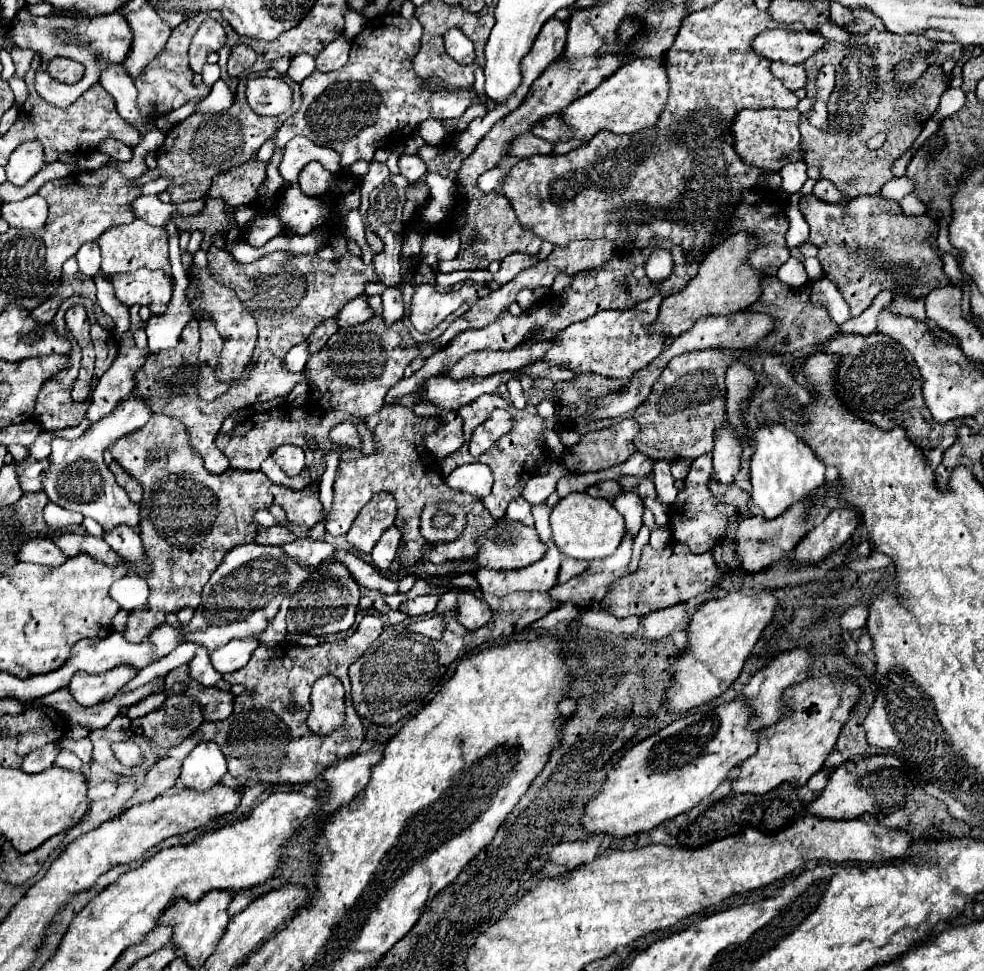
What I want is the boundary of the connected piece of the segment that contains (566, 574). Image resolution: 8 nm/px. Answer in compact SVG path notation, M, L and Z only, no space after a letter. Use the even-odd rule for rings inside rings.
M564 557L562 559L562 565L560 565L560 573L558 573L558 583L566 583L568 579L584 573L588 569L588 561L576 561L576 559L570 559L570 557Z

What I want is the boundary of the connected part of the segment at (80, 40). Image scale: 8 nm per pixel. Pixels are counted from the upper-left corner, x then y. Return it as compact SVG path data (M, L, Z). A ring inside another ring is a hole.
M22 7L18 11L18 15L10 21L8 25L8 35L14 41L16 47L20 49L32 49L40 55L44 67L54 59L54 57L70 57L78 63L82 63L86 67L84 79L80 79L74 85L68 83L60 83L56 79L52 79L46 69L40 69L36 73L36 91L40 93L40 97L44 97L46 101L60 105L60 107L68 107L72 101L76 101L76 97L80 97L86 89L90 89L92 85L96 85L100 81L102 71L108 65L116 65L122 63L128 49L130 49L130 41L132 41L132 33L130 27L126 23L126 19L120 13L112 13L112 15L102 15L102 17L92 17L92 19L68 19L68 17L36 17L28 11L28 7Z

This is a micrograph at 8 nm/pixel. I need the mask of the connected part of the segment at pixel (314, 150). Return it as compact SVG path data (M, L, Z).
M294 137L292 141L288 141L288 145L284 147L284 157L280 163L280 175L284 177L284 181L288 183L296 183L300 171L310 163L310 161L320 161L328 171L338 173L340 165L338 165L338 153L332 149L324 149L318 147L316 143L308 141L308 137Z

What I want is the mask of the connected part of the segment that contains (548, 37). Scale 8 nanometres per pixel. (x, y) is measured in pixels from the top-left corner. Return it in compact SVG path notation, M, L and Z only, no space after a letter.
M556 17L548 19L548 25L536 37L536 45L532 45L532 53L524 57L520 69L524 69L524 79L536 79L540 73L564 51L568 37L568 25Z

